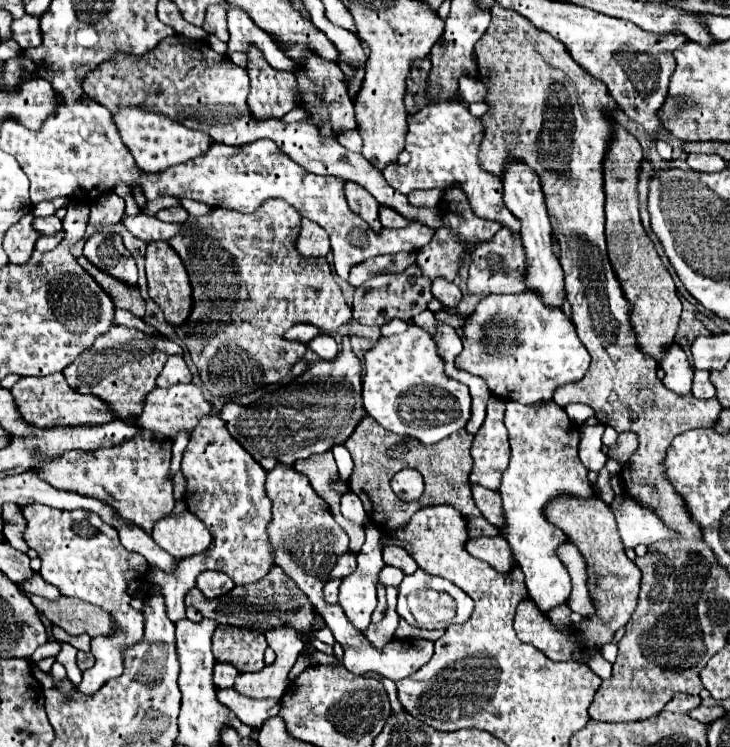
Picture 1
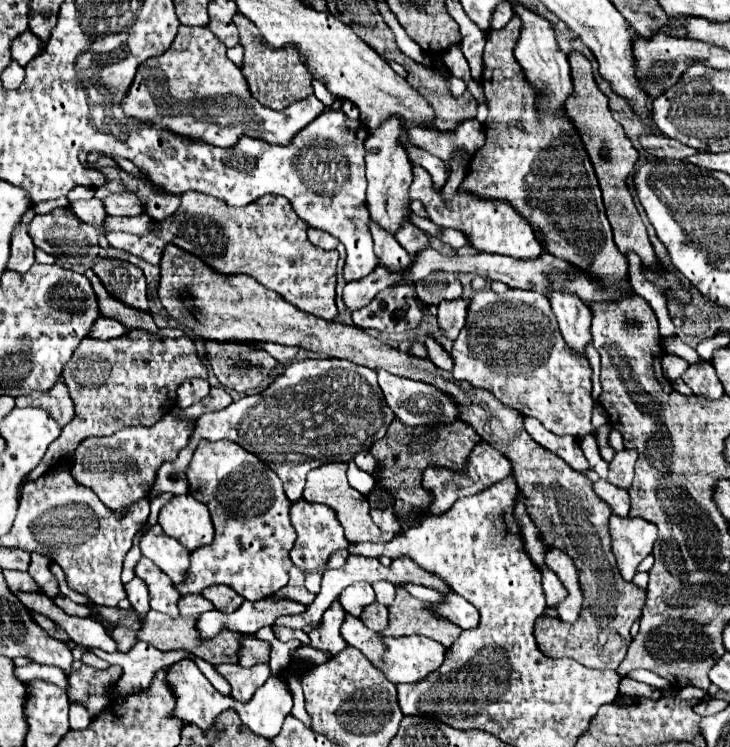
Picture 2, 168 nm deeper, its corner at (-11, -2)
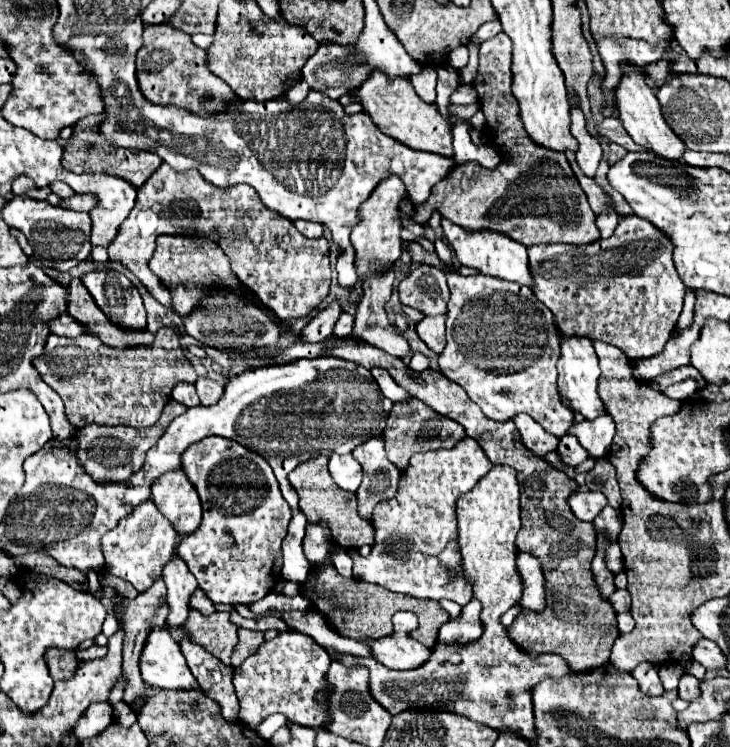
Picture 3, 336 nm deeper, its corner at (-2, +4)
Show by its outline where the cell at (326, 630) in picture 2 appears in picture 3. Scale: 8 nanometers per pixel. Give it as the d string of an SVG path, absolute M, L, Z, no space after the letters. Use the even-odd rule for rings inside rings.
M288 630L288 632L280 632L274 640L268 640L260 646L258 654L252 654L250 658L246 658L236 670L234 670L234 688L236 688L236 696L240 700L240 722L246 724L248 728L256 730L256 726L270 714L280 712L286 716L288 726L292 724L300 724L300 726L308 726L308 728L324 728L332 718L328 714L328 708L324 706L324 702L318 700L318 694L322 694L322 690L328 694L332 688L326 680L326 670L330 668L330 656L326 654L324 648L320 648L310 636L304 636L296 630Z

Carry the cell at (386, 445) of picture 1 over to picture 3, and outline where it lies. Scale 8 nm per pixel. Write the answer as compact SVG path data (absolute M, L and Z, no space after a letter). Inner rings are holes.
M410 398L406 404L398 402L394 410L390 412L390 422L386 424L384 430L384 442L386 442L386 452L390 462L394 462L400 470L408 466L408 460L416 452L426 452L426 450L438 450L438 448L454 448L456 442L460 442L466 434L458 422L444 418L442 414L430 410L422 400Z

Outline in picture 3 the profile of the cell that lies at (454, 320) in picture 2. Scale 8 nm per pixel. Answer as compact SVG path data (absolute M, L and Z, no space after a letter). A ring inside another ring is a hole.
M430 316L416 324L416 332L418 332L420 340L436 354L442 354L442 350L446 346L444 322L446 322L446 316Z

